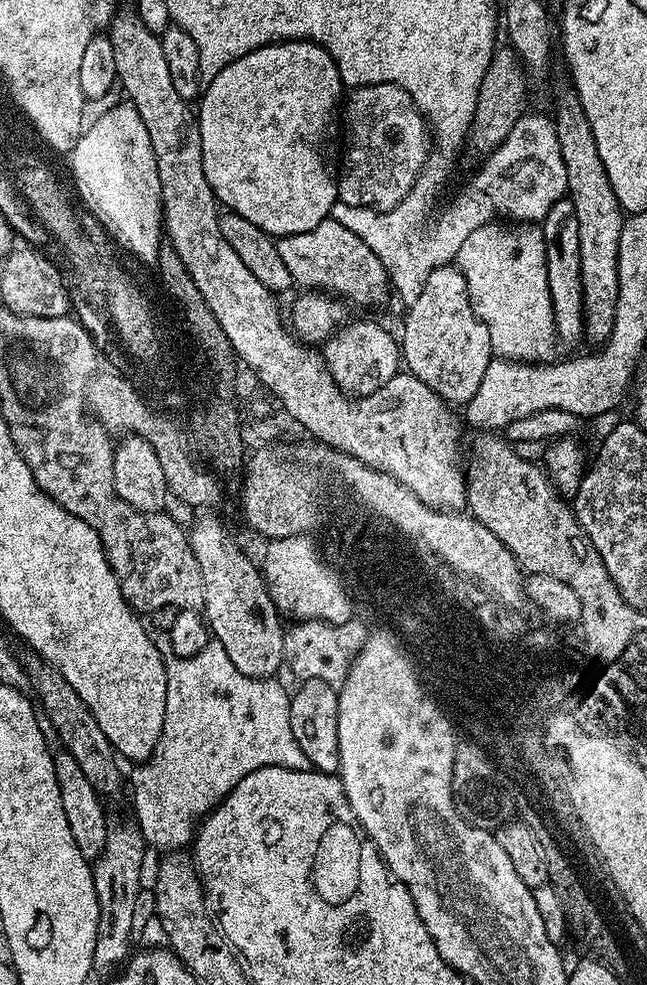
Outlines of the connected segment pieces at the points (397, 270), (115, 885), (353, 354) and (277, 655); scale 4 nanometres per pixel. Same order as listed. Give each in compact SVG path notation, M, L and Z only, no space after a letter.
M472 188L440 216L440 224L424 224L420 220L420 196L412 196L412 200L404 200L398 207L387 210L374 208L348 208L337 203L334 209L334 219L346 230L354 230L388 270L391 287L404 299L405 305L412 304L418 294L422 294L422 286L426 286L426 278L434 270L444 264L452 264L458 250L462 246L460 232L464 232L464 216L472 216Z
M113 827L108 833L104 849L94 861L92 877L100 903L100 921L96 935L97 965L119 965L129 955L128 943L132 940L132 919L136 916L136 899L140 896L140 871L144 868L146 851L144 836L139 827L131 827Z
M356 320L335 329L322 344L324 363L328 365L332 377L340 391L352 398L374 394L390 378L394 378L402 368L402 348L384 328L371 324L368 320Z
M216 520L196 524L190 528L186 540L202 574L202 615L211 635L221 648L230 654L230 662L242 670L242 674L259 680L277 675L280 664L285 663L285 625L280 625L281 617L276 603L268 592L261 569L252 565L252 560L228 537L228 532Z

